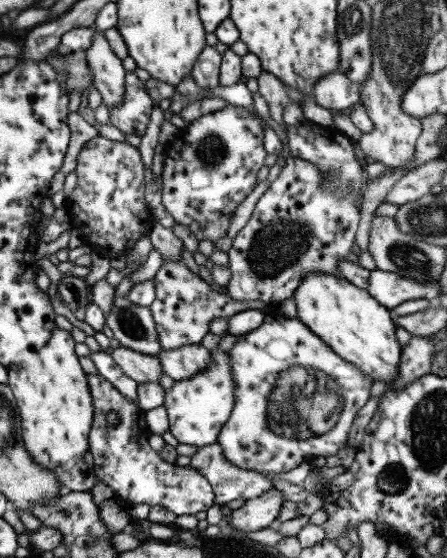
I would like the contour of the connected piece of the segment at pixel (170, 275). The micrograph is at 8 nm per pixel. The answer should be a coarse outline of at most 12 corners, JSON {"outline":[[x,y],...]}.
{"outline":[[183,261],[153,277],[149,307],[163,350],[198,344],[217,318],[270,303],[236,302]]}

